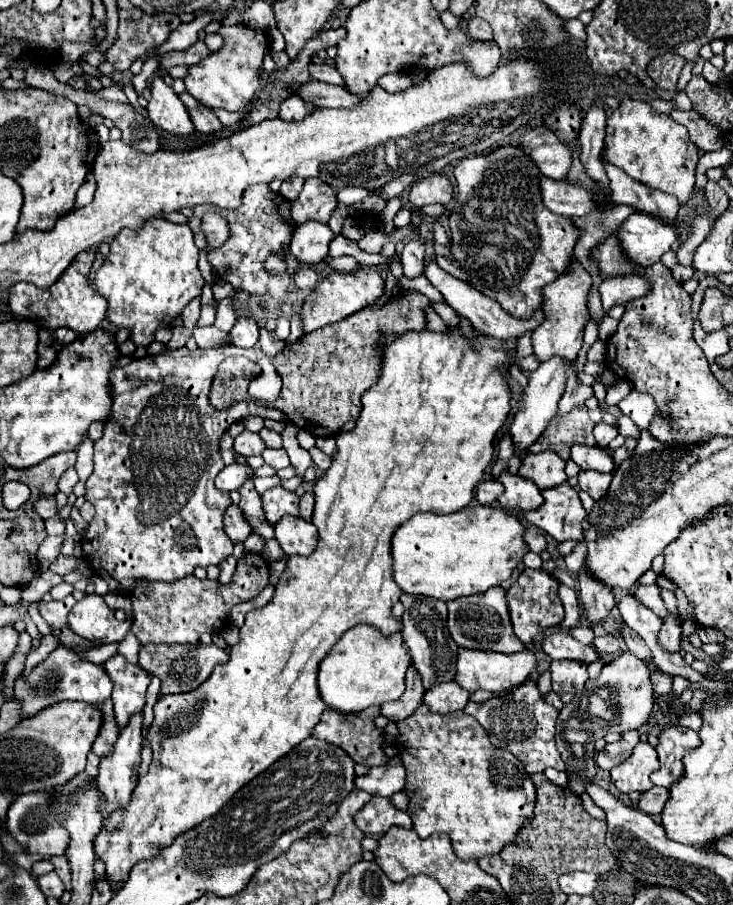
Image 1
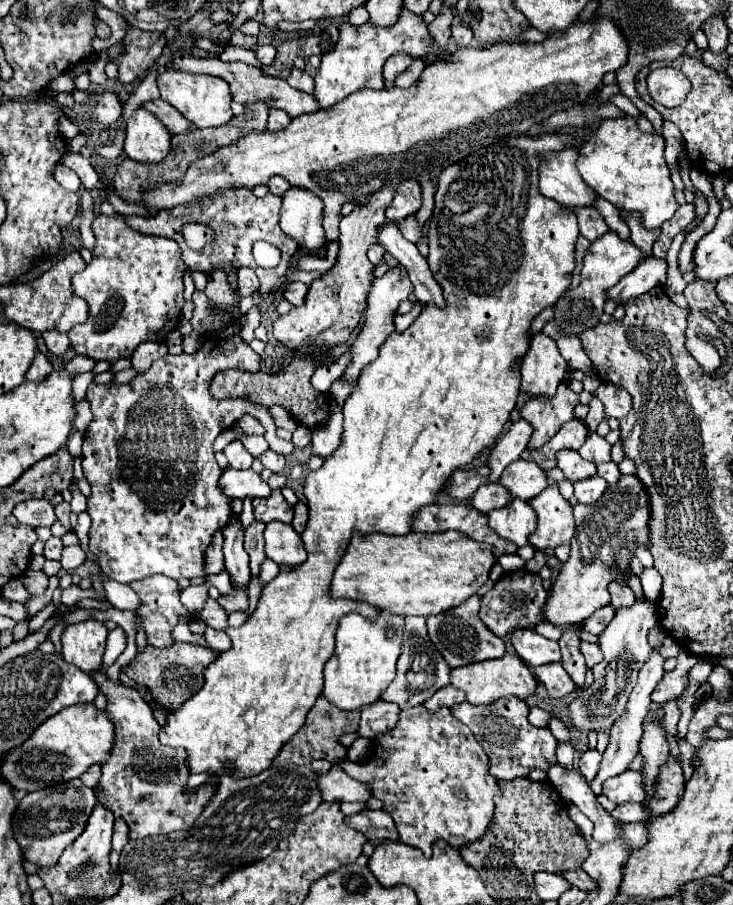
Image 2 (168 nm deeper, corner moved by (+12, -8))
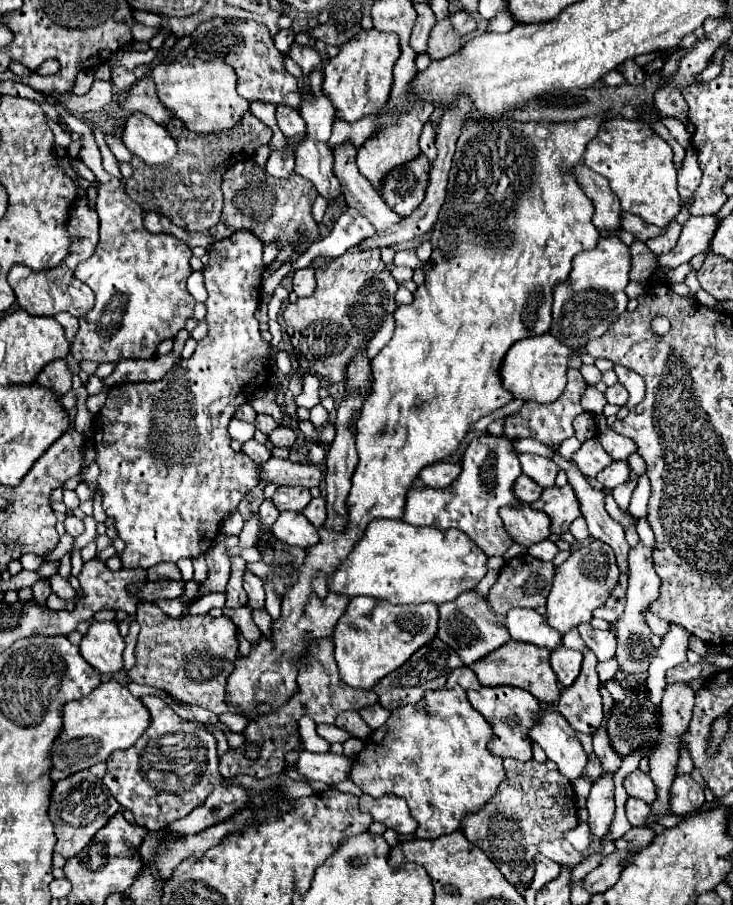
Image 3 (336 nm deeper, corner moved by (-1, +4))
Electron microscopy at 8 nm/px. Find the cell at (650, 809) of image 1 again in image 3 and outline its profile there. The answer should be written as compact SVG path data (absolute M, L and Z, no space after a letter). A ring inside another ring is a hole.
M629 797L627 803L625 803L625 813L627 813L627 819L629 819L631 825L641 827L641 825L645 825L645 821L647 821L647 817L649 817L651 807L649 807L647 803L639 801L639 799Z

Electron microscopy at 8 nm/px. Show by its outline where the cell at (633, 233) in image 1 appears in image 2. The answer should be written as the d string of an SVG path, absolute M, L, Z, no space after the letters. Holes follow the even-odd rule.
M608 231L604 237L598 237L586 257L584 257L584 267L582 267L582 279L580 285L574 291L568 291L562 295L556 303L556 315L554 319L558 325L564 329L568 335L580 335L582 331L596 327L598 317L604 313L604 301L606 301L606 289L616 285L624 275L628 275L632 269L636 269L642 261L646 261L648 255L642 253L630 239L618 237L618 233Z

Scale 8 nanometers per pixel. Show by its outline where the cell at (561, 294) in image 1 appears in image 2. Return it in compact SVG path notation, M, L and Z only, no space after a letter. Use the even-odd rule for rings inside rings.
M536 333L530 337L530 347L520 361L520 389L532 393L534 397L552 397L556 393L558 383L564 379L566 369L568 363L560 355L556 341L548 335Z

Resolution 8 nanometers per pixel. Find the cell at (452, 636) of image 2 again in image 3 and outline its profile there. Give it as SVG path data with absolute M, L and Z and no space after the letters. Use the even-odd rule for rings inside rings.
M467 591L463 595L459 595L455 601L443 603L439 607L441 619L439 619L439 639L449 645L451 649L455 649L455 653L461 657L461 661L471 667L475 661L483 659L485 655L489 655L491 651L495 651L497 647L505 645L511 637L507 633L507 629L499 623L489 623L485 619L479 617L479 613L493 613L487 605L487 599L481 597L475 591Z

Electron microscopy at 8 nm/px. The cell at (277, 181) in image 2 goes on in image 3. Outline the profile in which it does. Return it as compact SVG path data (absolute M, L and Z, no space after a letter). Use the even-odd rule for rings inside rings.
M271 151L269 159L265 163L265 171L273 177L279 177L279 179L289 177L293 167L295 167L295 157L285 151Z

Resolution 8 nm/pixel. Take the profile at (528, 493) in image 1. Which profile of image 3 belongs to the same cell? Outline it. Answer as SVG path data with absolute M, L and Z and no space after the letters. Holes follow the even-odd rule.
M523 503L521 507L503 507L499 515L509 537L525 549L545 541L551 535L549 517L543 511L533 511L527 503Z

